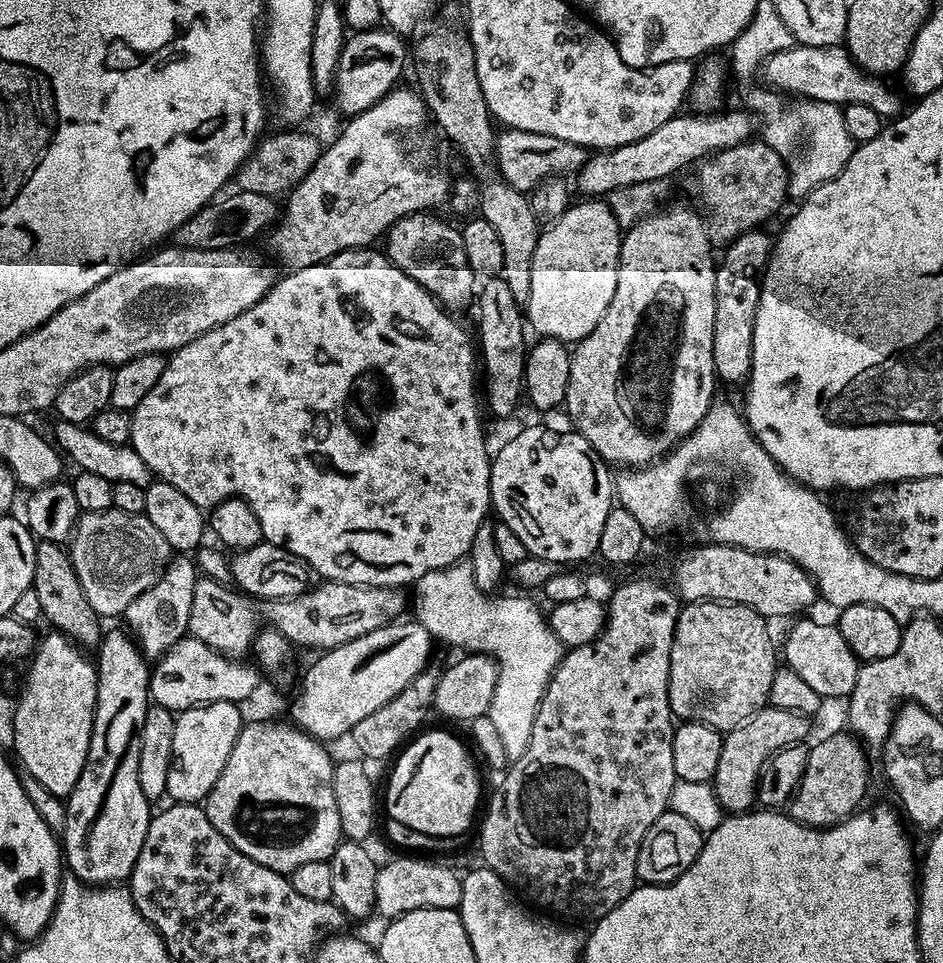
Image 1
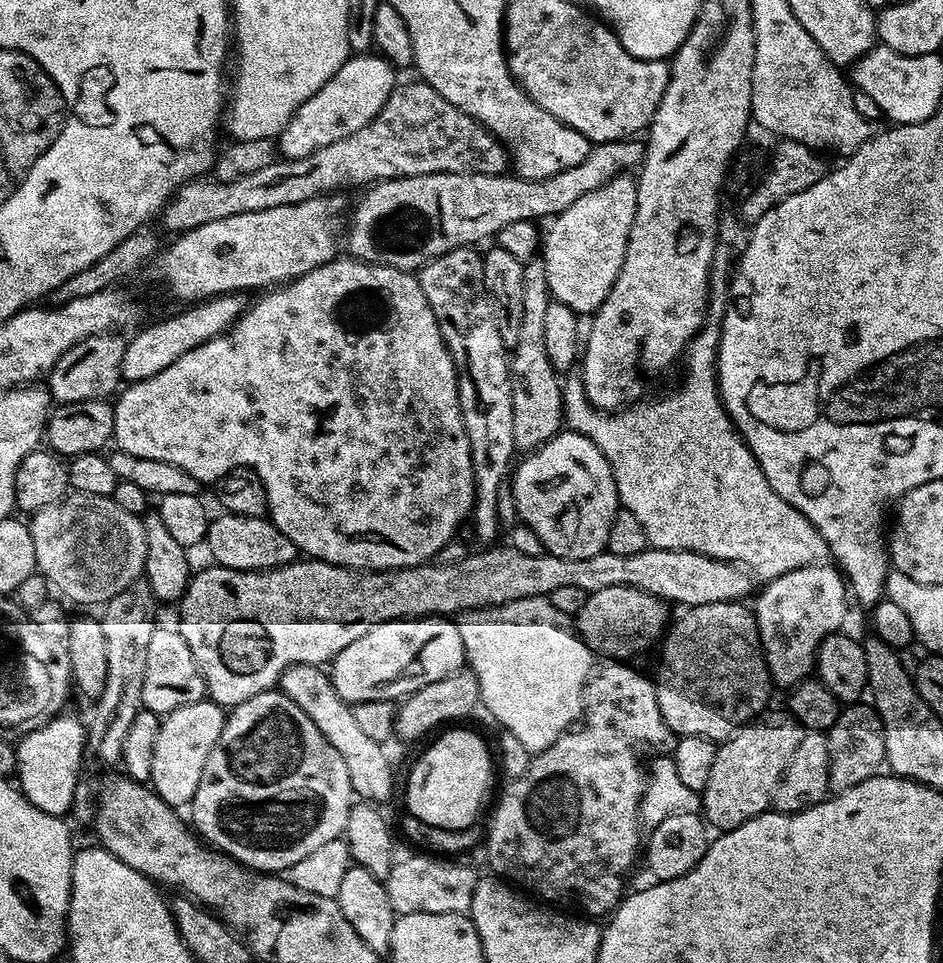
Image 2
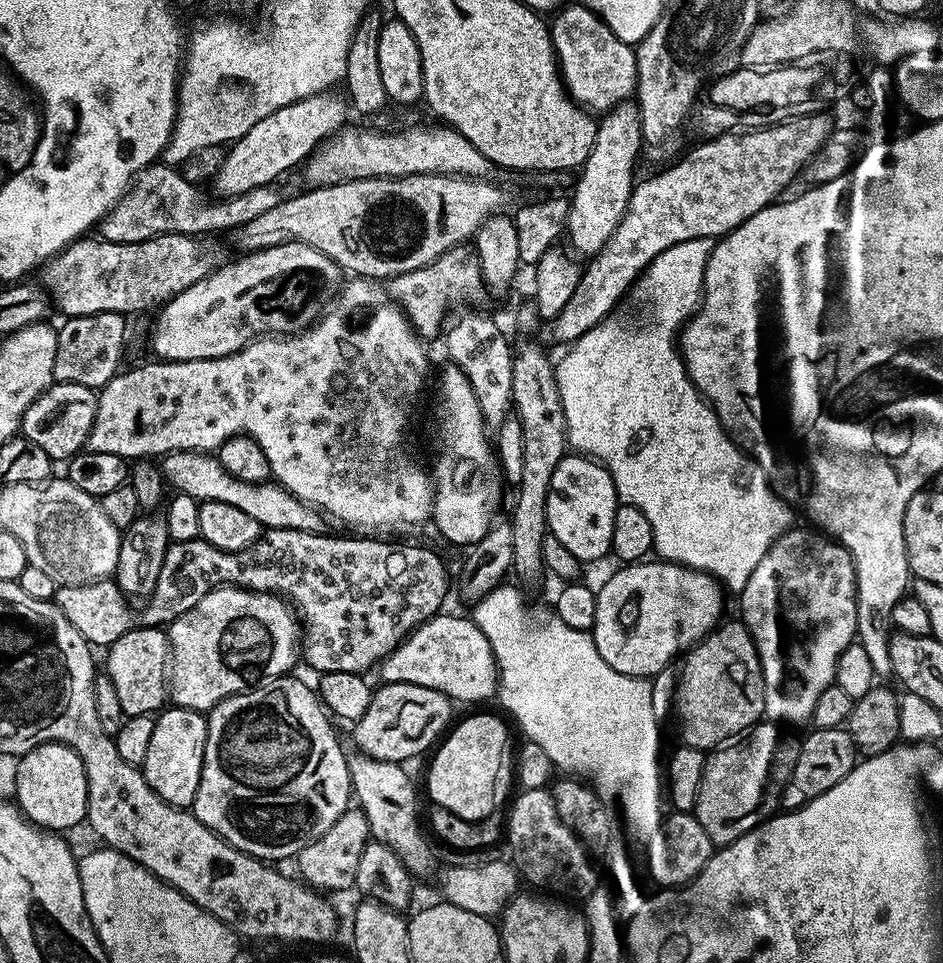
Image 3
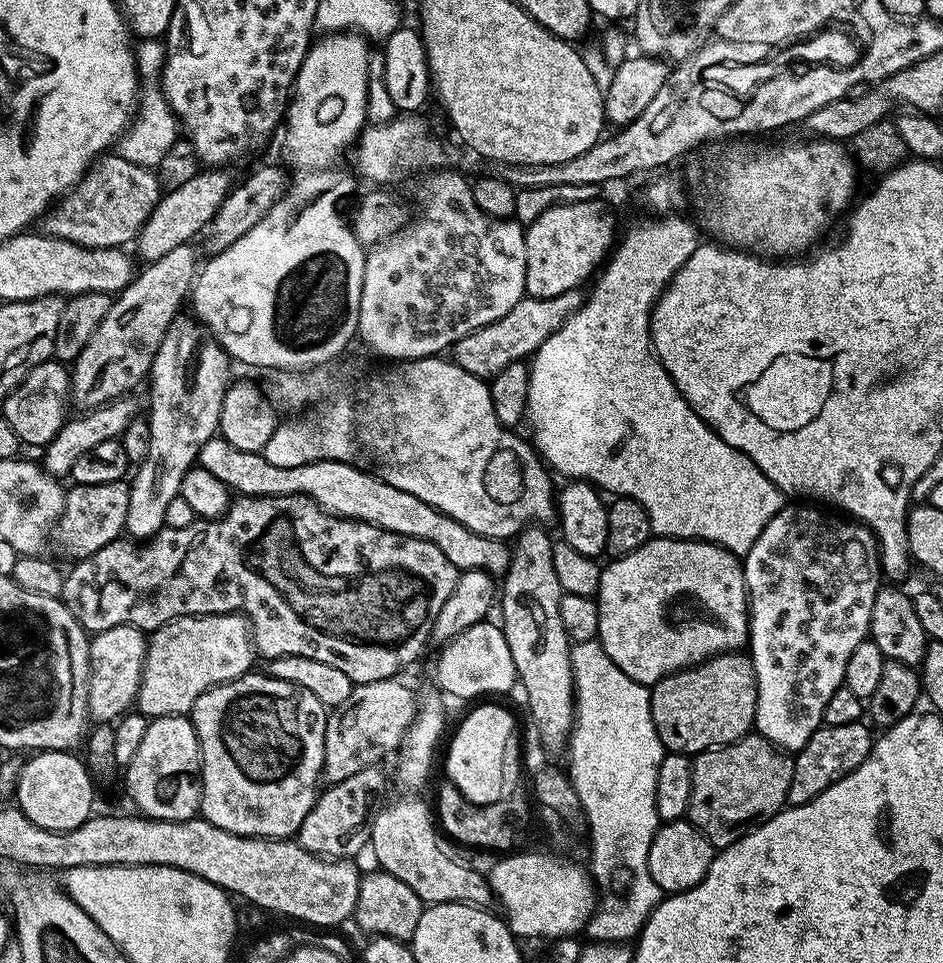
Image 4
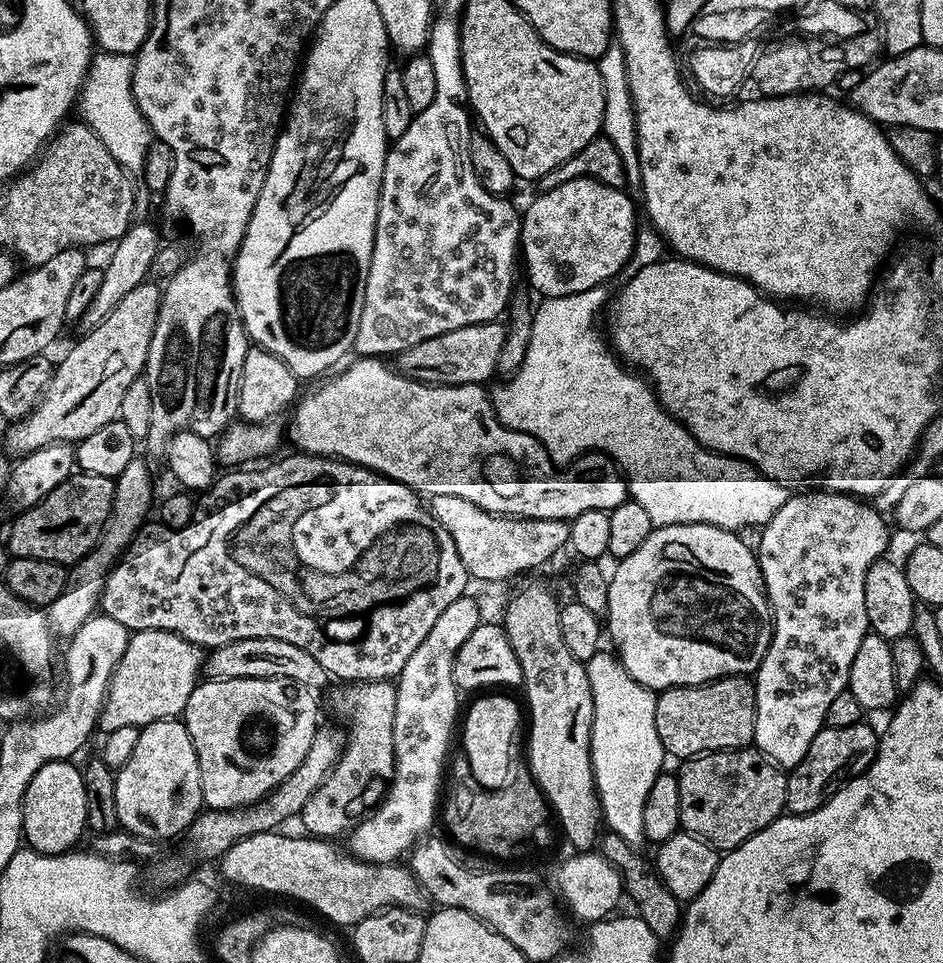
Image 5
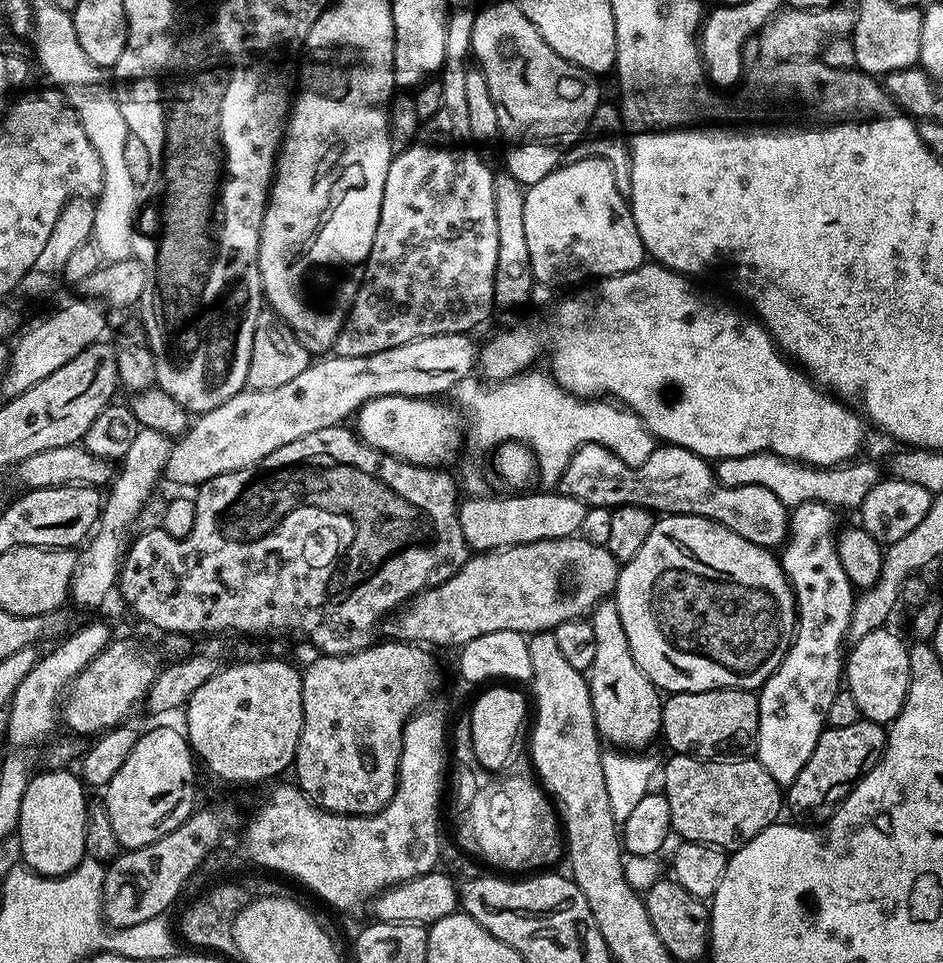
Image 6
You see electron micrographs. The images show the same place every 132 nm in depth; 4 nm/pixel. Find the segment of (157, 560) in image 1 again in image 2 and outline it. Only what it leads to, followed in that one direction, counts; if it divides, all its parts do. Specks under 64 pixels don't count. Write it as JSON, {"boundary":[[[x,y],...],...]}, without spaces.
{"boundary":[[[69,494],[64,499],[59,500],[57,504],[48,504],[39,512],[33,512],[30,516],[30,527],[32,529],[32,537],[34,538],[34,558],[39,575],[48,579],[49,585],[53,589],[56,588],[64,596],[69,596],[72,600],[77,600],[80,604],[97,604],[103,606],[107,604],[110,598],[117,596],[122,590],[126,590],[126,586],[136,583],[137,580],[144,576],[144,563],[146,562],[146,530],[144,522],[140,516],[130,514],[130,510],[122,510],[122,506],[118,506],[113,502],[111,496],[82,496],[79,494]]]}

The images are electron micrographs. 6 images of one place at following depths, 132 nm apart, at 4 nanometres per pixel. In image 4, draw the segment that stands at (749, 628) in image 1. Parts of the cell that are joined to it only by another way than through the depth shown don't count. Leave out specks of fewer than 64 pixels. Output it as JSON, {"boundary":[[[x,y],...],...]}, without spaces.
{"boundary":[[[740,650],[723,652],[721,656],[711,656],[710,659],[694,664],[691,668],[682,668],[678,672],[663,676],[658,683],[651,685],[650,695],[652,721],[658,730],[658,738],[668,752],[695,754],[709,752],[711,748],[722,748],[725,744],[732,744],[735,740],[741,740],[743,736],[749,735],[756,722],[756,671],[751,659]]]}

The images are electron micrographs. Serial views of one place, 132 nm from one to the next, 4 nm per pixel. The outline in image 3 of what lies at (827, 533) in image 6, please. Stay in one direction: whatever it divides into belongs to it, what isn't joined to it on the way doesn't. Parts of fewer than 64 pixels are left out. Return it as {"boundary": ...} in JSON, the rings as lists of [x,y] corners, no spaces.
{"boundary":[[[793,526],[787,532],[784,532],[774,542],[774,546],[770,546],[770,550],[766,550],[766,555],[762,558],[762,562],[758,562],[758,566],[754,566],[754,574],[750,574],[750,582],[746,582],[744,591],[739,593],[738,596],[741,612],[739,615],[742,617],[742,623],[748,628],[748,633],[752,636],[753,643],[756,644],[756,653],[760,659],[760,669],[764,679],[764,716],[769,721],[781,726],[787,726],[787,724],[807,725],[811,721],[814,706],[818,706],[818,698],[822,698],[824,691],[835,681],[838,658],[842,658],[842,652],[856,640],[858,610],[856,609],[856,571],[854,570],[854,562],[841,544],[837,544],[835,540],[813,530],[811,527],[808,528]]]}

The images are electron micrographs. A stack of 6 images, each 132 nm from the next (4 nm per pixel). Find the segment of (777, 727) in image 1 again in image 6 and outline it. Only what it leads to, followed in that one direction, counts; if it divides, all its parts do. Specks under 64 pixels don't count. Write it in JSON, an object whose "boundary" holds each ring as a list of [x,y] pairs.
{"boundary":[[[669,755],[669,760],[662,764],[664,785],[662,791],[666,802],[670,802],[671,831],[680,835],[681,841],[693,840],[699,844],[712,844],[716,848],[735,850],[750,842],[762,830],[781,819],[781,785],[770,778],[770,774],[760,765],[759,760],[749,758],[697,758],[694,756]]]}

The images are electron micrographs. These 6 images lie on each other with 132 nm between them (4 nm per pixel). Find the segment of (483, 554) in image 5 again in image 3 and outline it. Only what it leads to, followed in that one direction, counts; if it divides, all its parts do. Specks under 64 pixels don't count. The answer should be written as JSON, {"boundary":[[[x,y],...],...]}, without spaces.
{"boundary":[[[170,452],[159,461],[160,475],[164,477],[167,487],[181,496],[189,496],[198,502],[226,502],[226,506],[238,506],[242,514],[254,518],[261,529],[285,528],[299,532],[317,531],[318,513],[309,504],[303,504],[294,494],[275,482],[251,484],[234,478],[222,466],[215,455],[202,452]]]}

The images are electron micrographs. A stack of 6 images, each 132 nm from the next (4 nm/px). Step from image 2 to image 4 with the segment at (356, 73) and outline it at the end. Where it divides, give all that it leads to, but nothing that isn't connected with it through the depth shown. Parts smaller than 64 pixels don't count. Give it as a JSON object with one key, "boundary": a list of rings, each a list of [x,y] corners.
{"boundary":[[[206,168],[196,173],[194,178],[178,189],[161,195],[158,206],[150,214],[150,218],[137,233],[136,247],[141,261],[152,263],[168,254],[175,247],[193,241],[207,227],[221,208],[223,200],[232,189],[230,176],[222,168]]]}

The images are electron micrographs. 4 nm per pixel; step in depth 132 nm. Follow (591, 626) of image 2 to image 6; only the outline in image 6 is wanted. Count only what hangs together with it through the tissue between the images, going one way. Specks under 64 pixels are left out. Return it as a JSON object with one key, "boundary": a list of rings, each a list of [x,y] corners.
{"boundary":[[[661,515],[650,530],[650,538],[646,538],[642,550],[638,550],[638,554],[634,554],[634,558],[630,558],[630,562],[621,567],[620,576],[616,579],[614,599],[634,662],[657,689],[668,694],[709,692],[719,688],[759,690],[768,681],[770,674],[778,670],[782,658],[788,652],[788,647],[792,645],[792,637],[796,635],[796,598],[792,595],[792,585],[788,583],[787,576],[780,569],[779,559],[769,549],[758,546],[754,542],[746,542],[746,538],[734,534],[734,530],[705,516]]]}

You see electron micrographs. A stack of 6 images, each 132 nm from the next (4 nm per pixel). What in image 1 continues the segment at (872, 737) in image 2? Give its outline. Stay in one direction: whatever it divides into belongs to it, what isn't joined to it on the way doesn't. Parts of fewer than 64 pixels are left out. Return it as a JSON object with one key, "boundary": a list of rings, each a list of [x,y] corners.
{"boundary":[[[842,731],[809,749],[806,770],[788,804],[793,820],[815,828],[825,828],[840,824],[859,809],[868,786],[868,762],[863,745],[849,737],[851,735],[847,731]]]}

